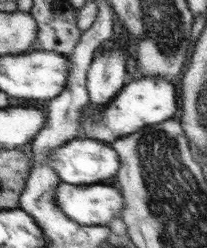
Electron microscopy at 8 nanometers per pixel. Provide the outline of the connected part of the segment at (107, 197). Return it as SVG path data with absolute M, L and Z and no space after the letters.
M63 181L56 202L69 218L84 226L109 226L117 216L124 216L126 199L110 183L73 185Z

